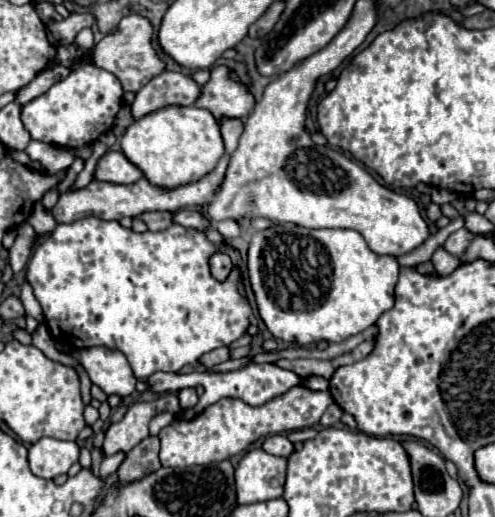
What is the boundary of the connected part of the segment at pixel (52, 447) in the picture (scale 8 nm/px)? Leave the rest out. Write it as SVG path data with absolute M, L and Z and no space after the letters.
M42 438L28 448L30 472L40 478L54 478L66 474L74 462L78 462L80 448L76 442L64 442L56 438Z

